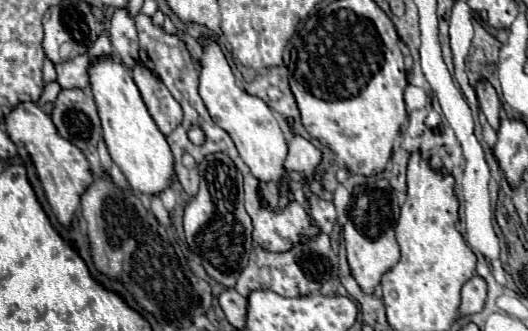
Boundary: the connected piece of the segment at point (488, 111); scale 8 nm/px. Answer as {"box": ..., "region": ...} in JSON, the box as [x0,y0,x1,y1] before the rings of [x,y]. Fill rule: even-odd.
{"box":[475,80,501,130],"region":[[[481,80],[475,86],[477,98],[479,98],[479,108],[485,114],[485,120],[491,124],[493,130],[499,128],[499,116],[501,116],[501,102],[495,92],[495,88],[489,84],[489,80]]]}

